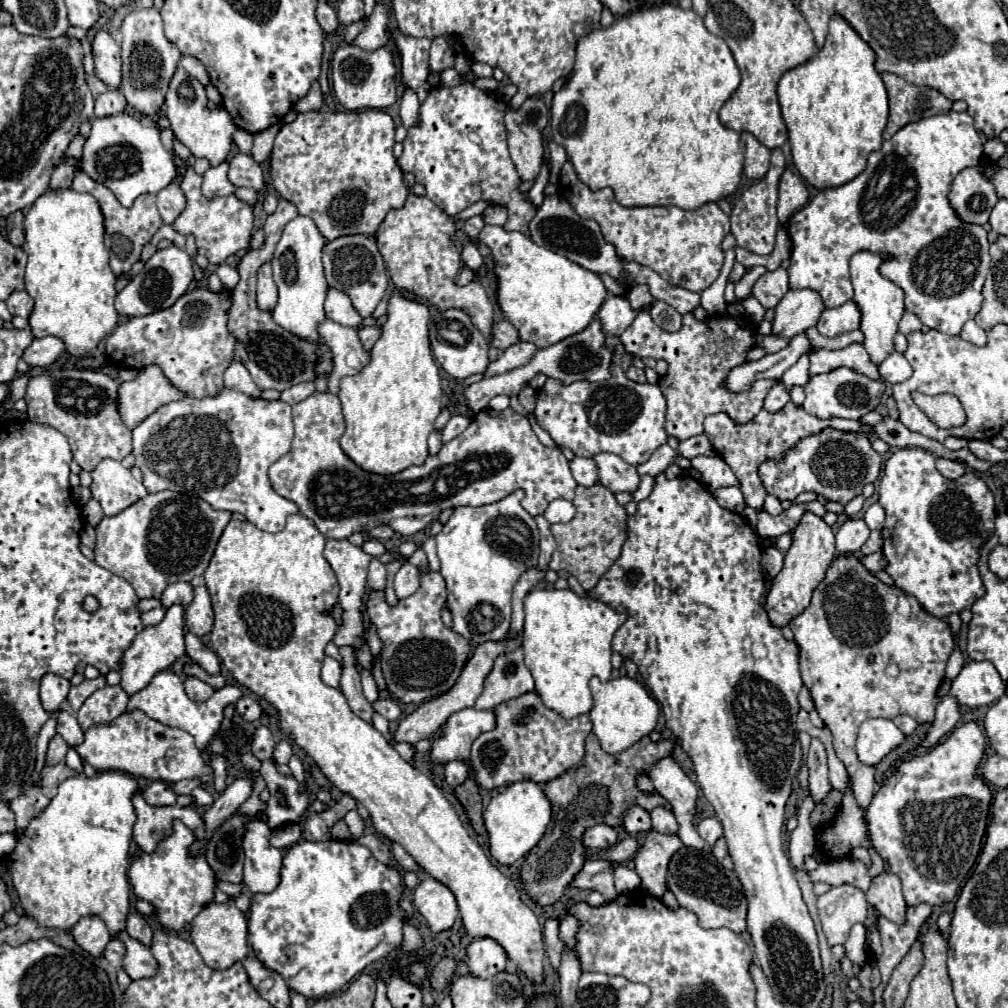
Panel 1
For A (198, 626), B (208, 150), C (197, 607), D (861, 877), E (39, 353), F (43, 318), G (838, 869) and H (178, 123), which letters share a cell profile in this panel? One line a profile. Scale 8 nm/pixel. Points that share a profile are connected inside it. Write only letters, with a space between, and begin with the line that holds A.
A C
B H
D G
E
F

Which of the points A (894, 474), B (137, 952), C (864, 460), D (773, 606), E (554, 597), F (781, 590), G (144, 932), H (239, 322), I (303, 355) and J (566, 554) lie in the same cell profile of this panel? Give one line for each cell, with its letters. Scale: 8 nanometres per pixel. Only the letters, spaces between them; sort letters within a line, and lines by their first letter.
A
B
C
D F
E
G
H I
J

